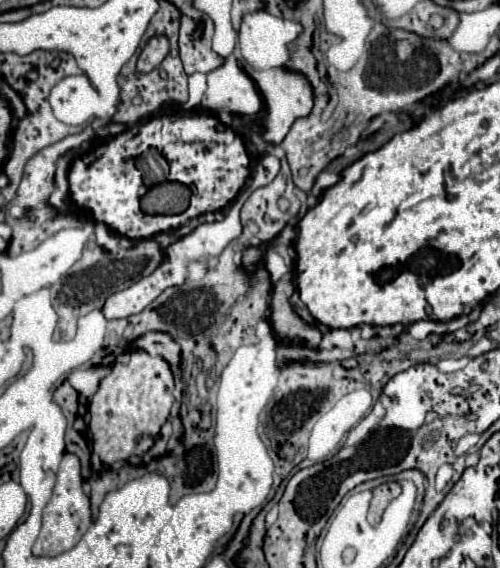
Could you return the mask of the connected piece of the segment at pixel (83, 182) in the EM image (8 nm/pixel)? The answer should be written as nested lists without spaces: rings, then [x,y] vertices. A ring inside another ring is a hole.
[[[139,126],[111,138],[107,144],[99,146],[91,154],[75,160],[69,170],[71,200],[81,208],[91,210],[97,222],[107,224],[111,230],[131,240],[151,238],[187,222],[187,214],[185,216],[149,216],[141,212],[141,208],[135,208],[135,202],[139,202],[141,196],[147,192],[147,186],[143,182],[143,172],[135,164],[137,154],[141,154]]]

